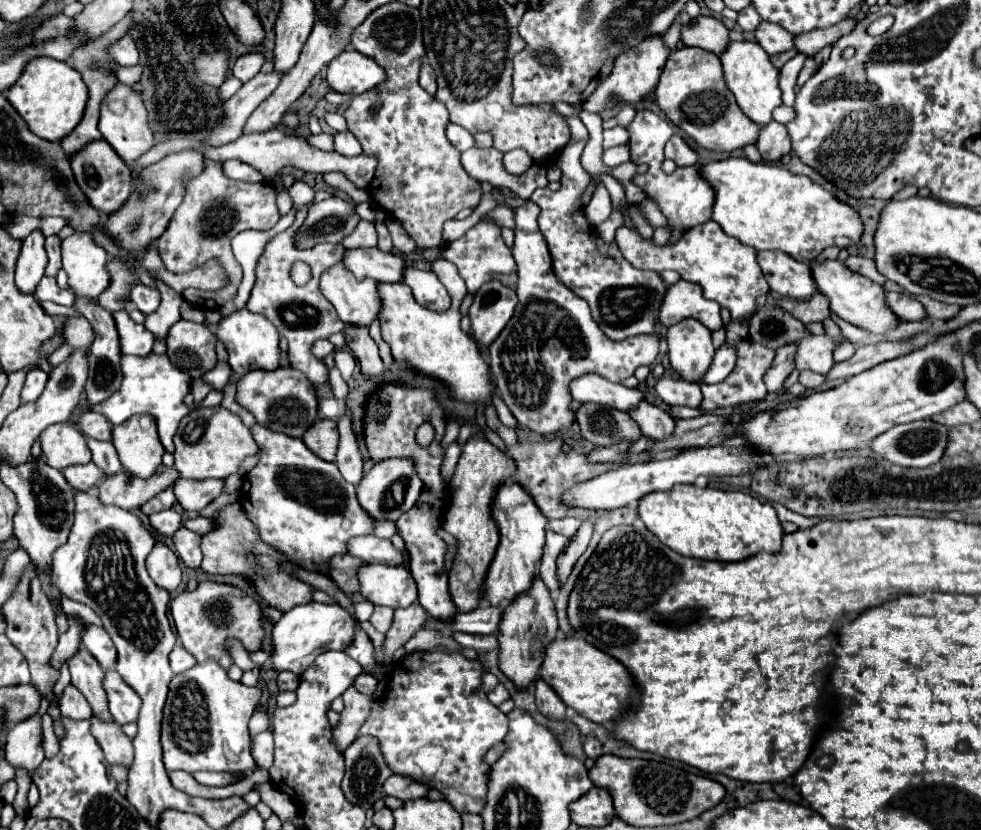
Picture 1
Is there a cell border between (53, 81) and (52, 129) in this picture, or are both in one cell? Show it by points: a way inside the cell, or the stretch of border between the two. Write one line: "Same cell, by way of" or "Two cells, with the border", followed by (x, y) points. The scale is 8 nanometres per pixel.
Same cell, by way of (53, 106)

